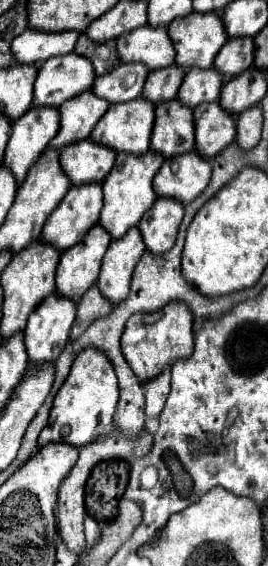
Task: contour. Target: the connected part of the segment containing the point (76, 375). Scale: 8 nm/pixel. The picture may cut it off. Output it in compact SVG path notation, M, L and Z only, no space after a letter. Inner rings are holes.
M84 349L74 359L68 379L54 397L48 425L42 429L38 437L38 449L58 441L64 441L74 447L84 447L88 443L94 443L112 425L116 405L118 405L118 381L110 361L102 351Z

